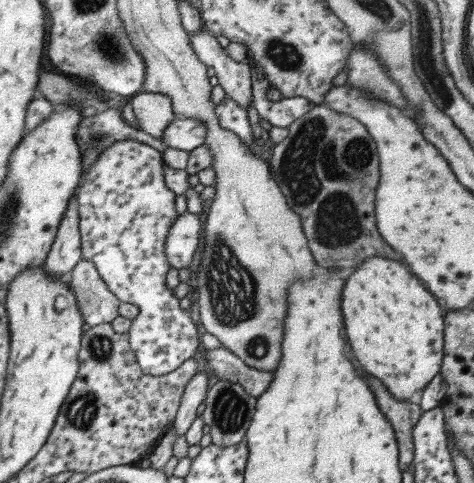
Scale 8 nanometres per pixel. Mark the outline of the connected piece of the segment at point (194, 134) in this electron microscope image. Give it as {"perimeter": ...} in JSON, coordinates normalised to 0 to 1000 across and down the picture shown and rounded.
{"perimeter":[[[369,244],[346,265],[335,288],[357,306],[390,311],[426,302],[435,273],[430,257],[409,244]]]}

